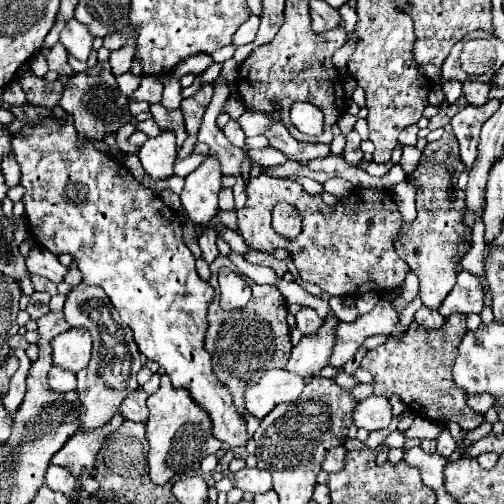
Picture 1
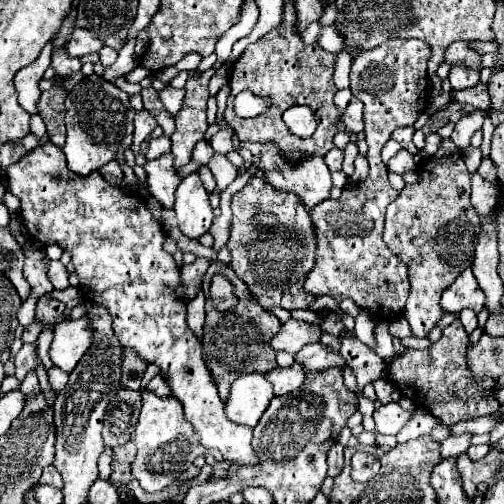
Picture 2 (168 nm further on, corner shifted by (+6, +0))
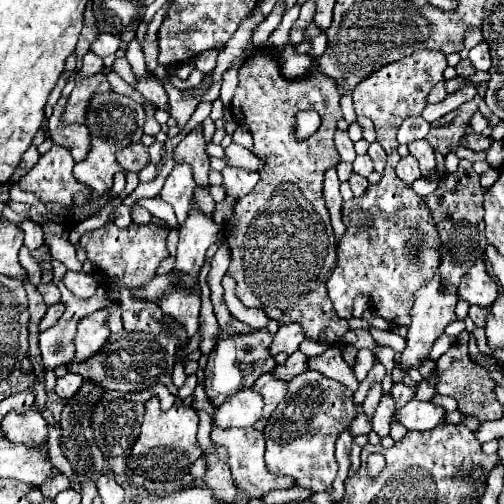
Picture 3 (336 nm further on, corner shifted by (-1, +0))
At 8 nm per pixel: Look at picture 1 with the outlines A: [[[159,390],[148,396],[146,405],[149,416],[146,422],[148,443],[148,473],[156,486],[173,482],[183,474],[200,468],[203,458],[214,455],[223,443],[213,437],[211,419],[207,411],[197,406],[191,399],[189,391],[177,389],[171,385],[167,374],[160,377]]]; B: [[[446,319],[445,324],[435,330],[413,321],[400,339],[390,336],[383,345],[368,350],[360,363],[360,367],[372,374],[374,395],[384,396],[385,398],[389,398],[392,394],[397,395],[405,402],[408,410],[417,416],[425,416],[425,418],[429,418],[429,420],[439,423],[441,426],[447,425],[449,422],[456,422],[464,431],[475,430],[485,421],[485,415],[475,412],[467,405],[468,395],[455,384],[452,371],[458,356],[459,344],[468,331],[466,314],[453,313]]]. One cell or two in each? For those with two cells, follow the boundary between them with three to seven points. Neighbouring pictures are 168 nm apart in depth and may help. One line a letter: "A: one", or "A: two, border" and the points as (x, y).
A: one
B: one

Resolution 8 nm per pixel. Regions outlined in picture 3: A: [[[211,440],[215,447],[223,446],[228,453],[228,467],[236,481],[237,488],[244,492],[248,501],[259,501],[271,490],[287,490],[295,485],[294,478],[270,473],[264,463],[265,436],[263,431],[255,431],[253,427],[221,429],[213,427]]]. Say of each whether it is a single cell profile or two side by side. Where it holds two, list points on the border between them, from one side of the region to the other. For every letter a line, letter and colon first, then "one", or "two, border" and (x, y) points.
A: one

